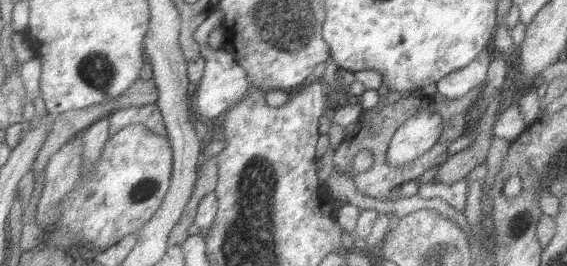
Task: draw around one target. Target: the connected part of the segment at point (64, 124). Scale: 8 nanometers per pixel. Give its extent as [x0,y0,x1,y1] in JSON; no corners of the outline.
[33,79,161,177]

